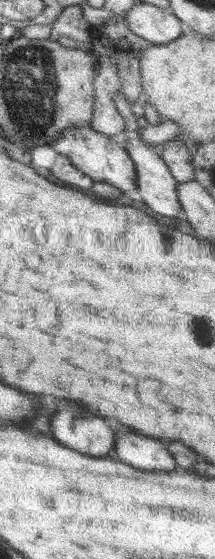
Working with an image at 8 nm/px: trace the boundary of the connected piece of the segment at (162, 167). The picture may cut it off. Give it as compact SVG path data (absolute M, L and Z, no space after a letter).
M121 91L114 96L114 103L117 112L126 120L125 130L123 131L123 134L125 134L124 148L135 163L137 175L136 190L151 210L166 217L180 219L182 217L182 208L176 193L178 181L172 177L169 167L164 163L164 160L153 151L151 146L143 142L140 135L141 128L137 125L136 116L131 111L131 106Z

